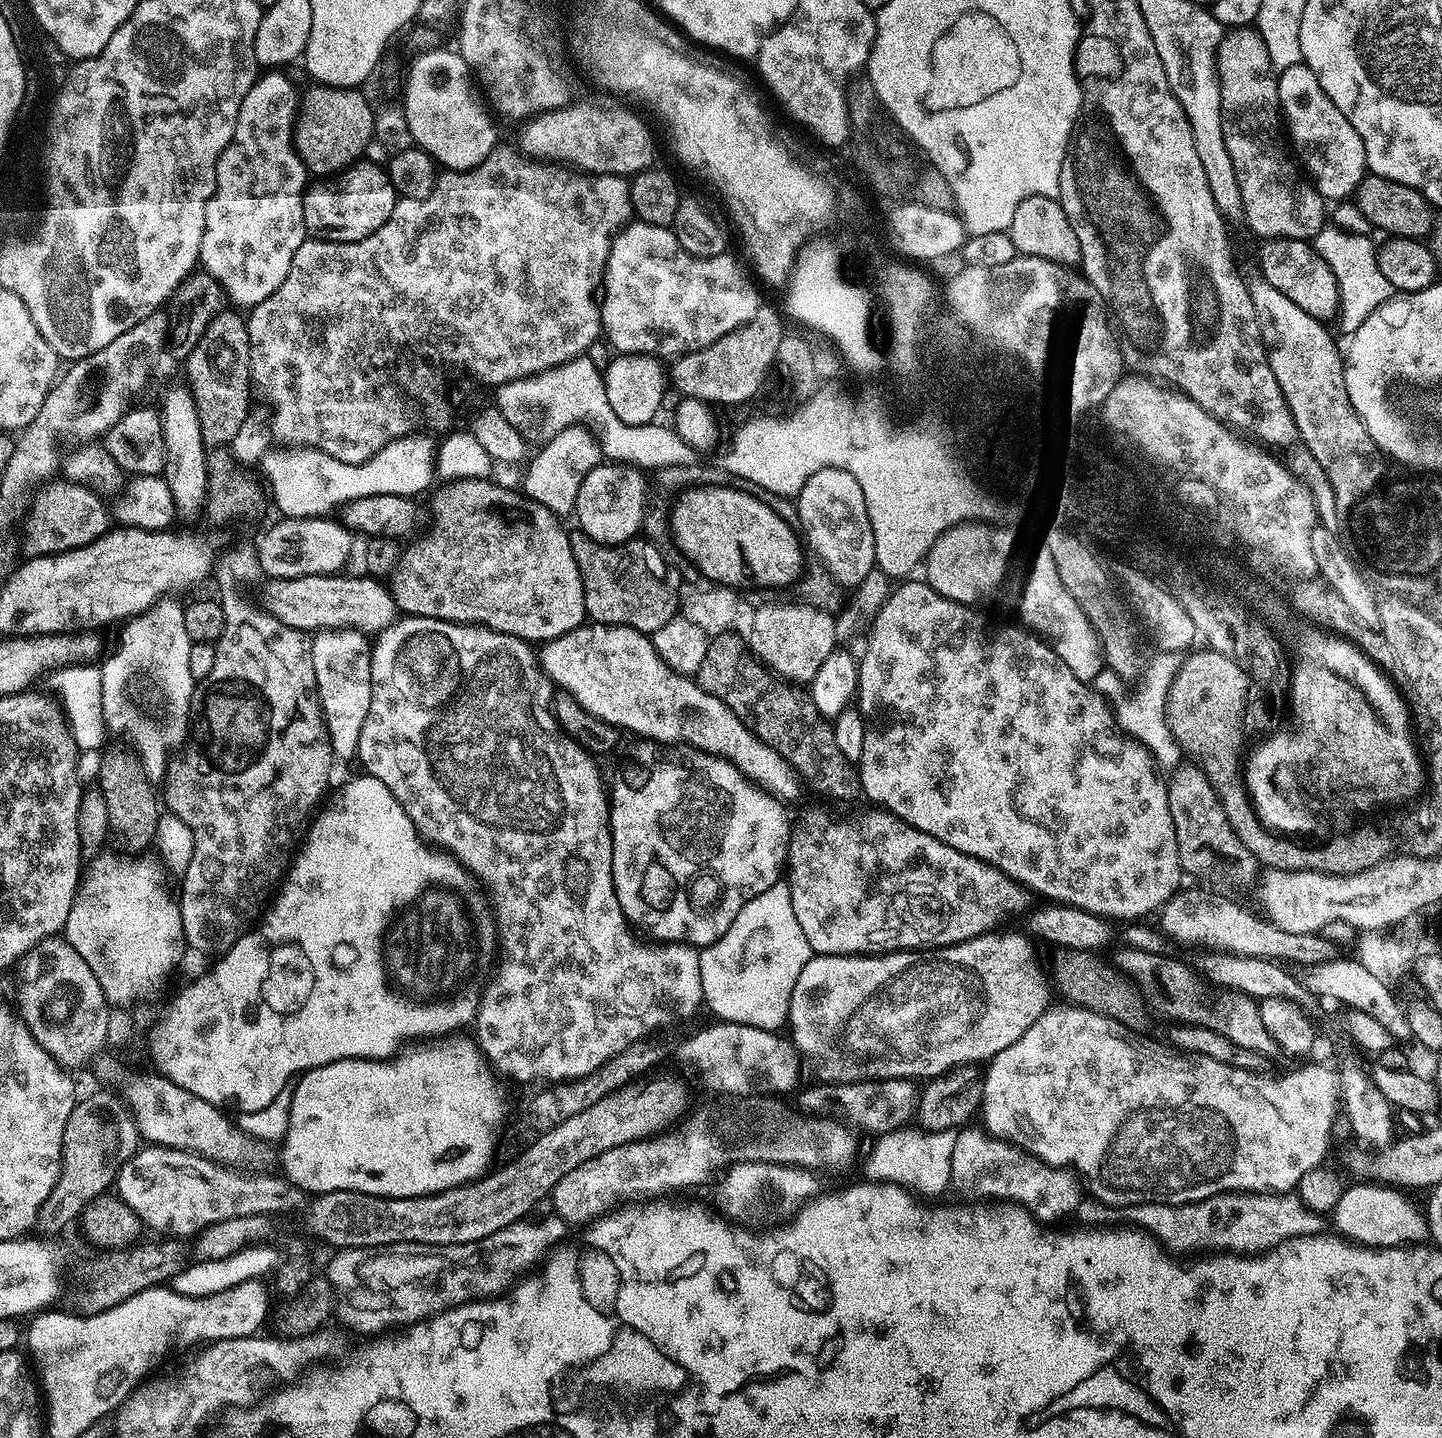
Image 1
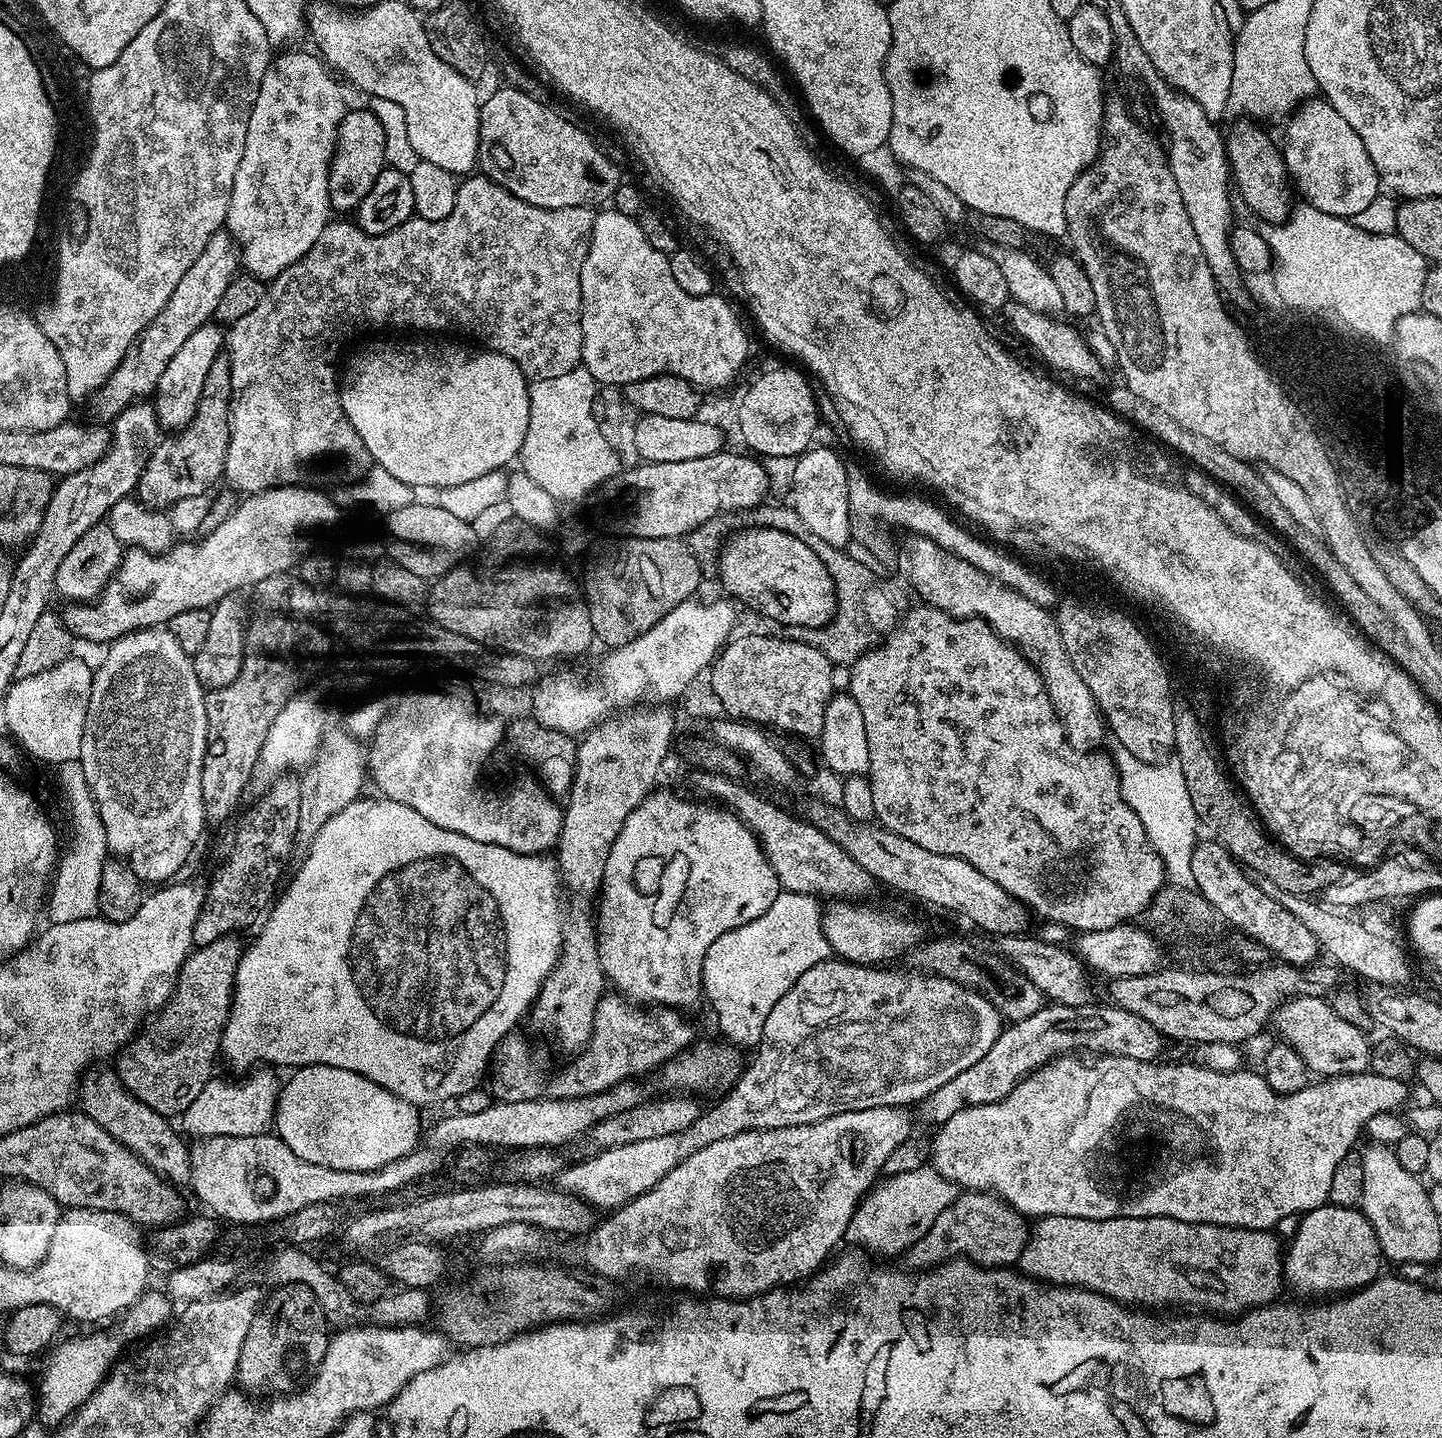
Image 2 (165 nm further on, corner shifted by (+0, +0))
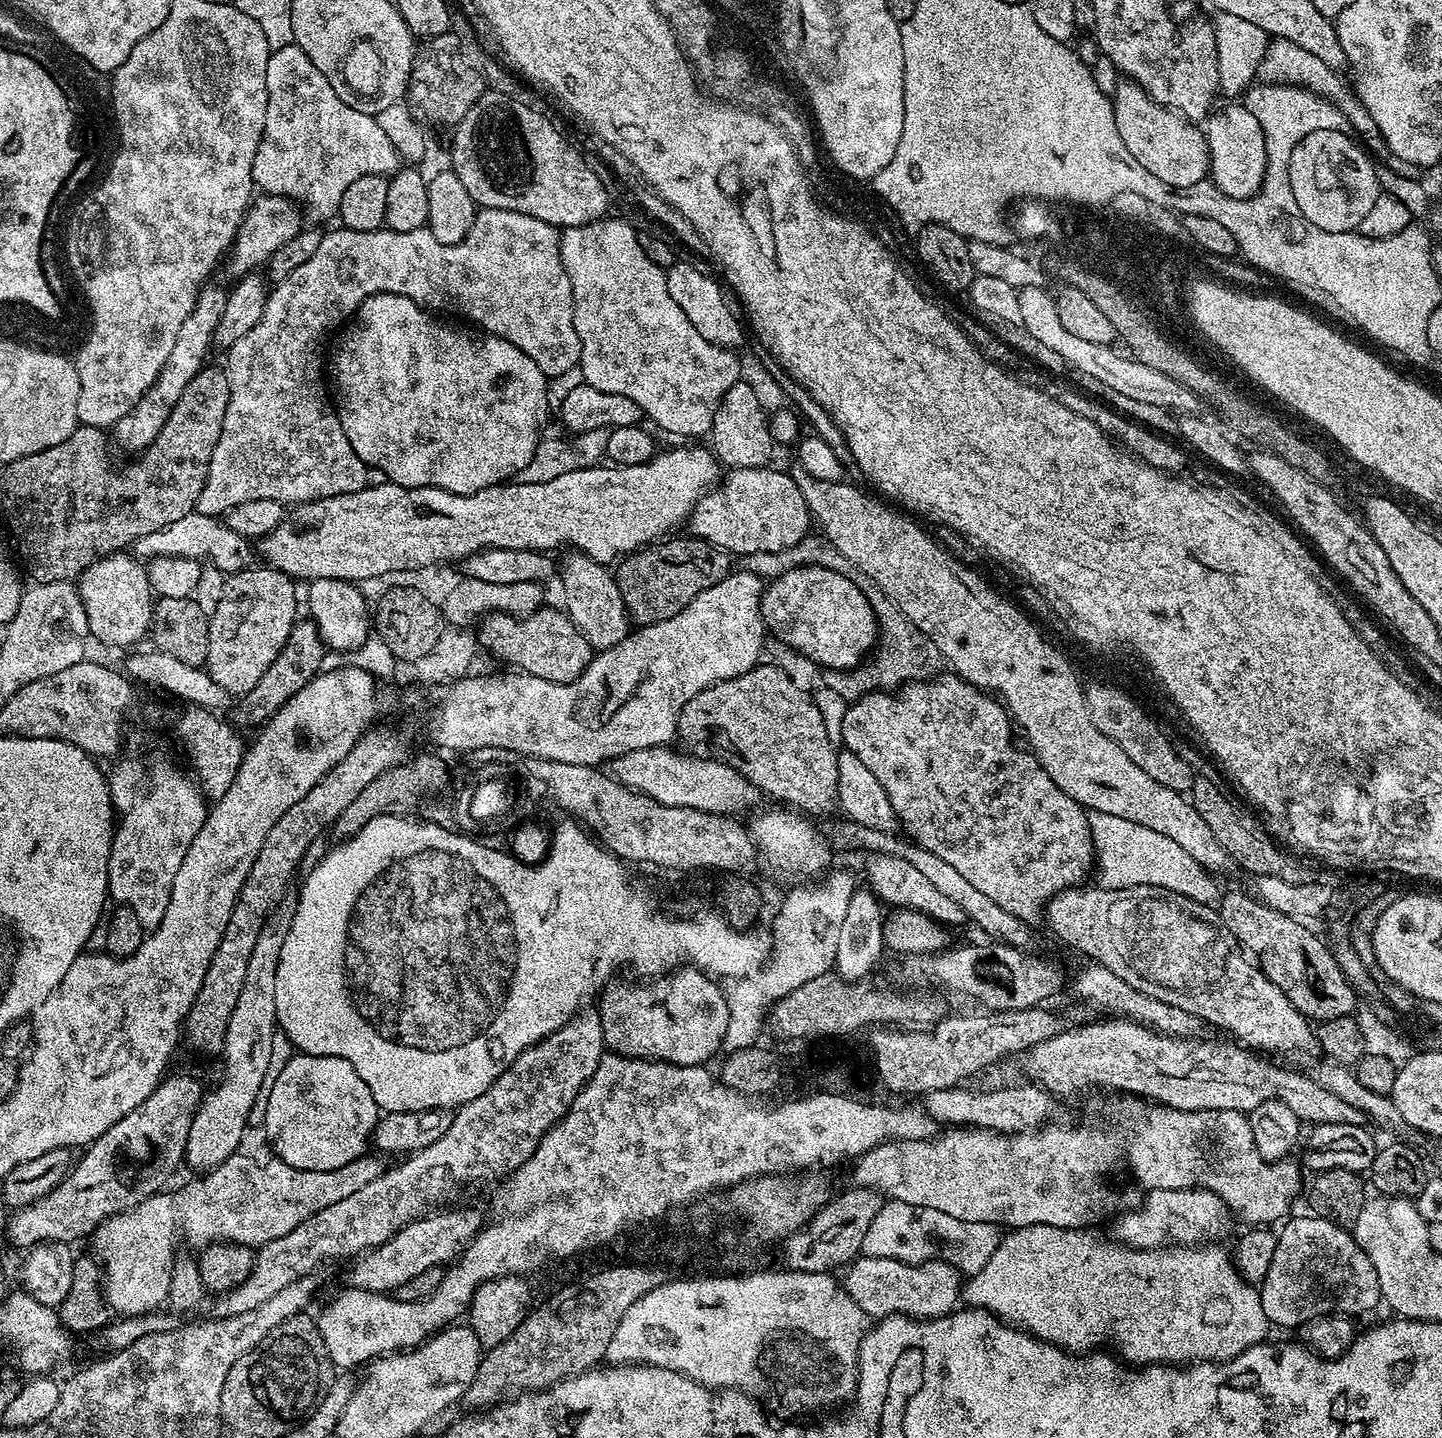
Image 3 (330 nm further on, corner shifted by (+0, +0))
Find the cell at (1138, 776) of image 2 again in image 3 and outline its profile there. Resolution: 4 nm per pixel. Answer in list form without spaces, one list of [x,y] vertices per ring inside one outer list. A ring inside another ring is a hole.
[[[1100,811],[1088,812],[1096,875],[1098,874],[1099,878],[1097,881],[1101,887],[1139,889],[1142,886],[1150,886],[1152,890],[1162,888],[1164,890],[1161,891],[1170,894],[1183,894],[1202,904],[1213,905],[1219,901],[1220,889],[1218,890],[1211,873],[1205,871],[1201,864],[1176,842],[1164,834],[1150,830],[1149,827],[1138,826],[1137,823],[1121,821],[1117,825],[1119,832],[1106,828],[1106,824],[1107,817],[1102,816]]]

